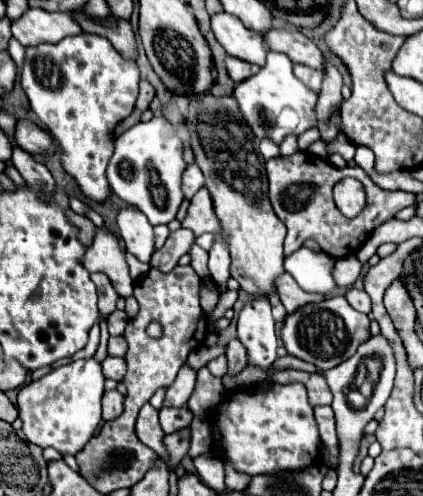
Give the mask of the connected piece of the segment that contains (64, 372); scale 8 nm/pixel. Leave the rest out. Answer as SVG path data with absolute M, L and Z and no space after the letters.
M89 358L55 368L43 378L23 386L17 396L17 408L19 418L23 420L23 434L27 442L41 448L51 446L61 456L79 454L79 450L83 450L101 424L103 382L105 378L101 364L95 358Z

